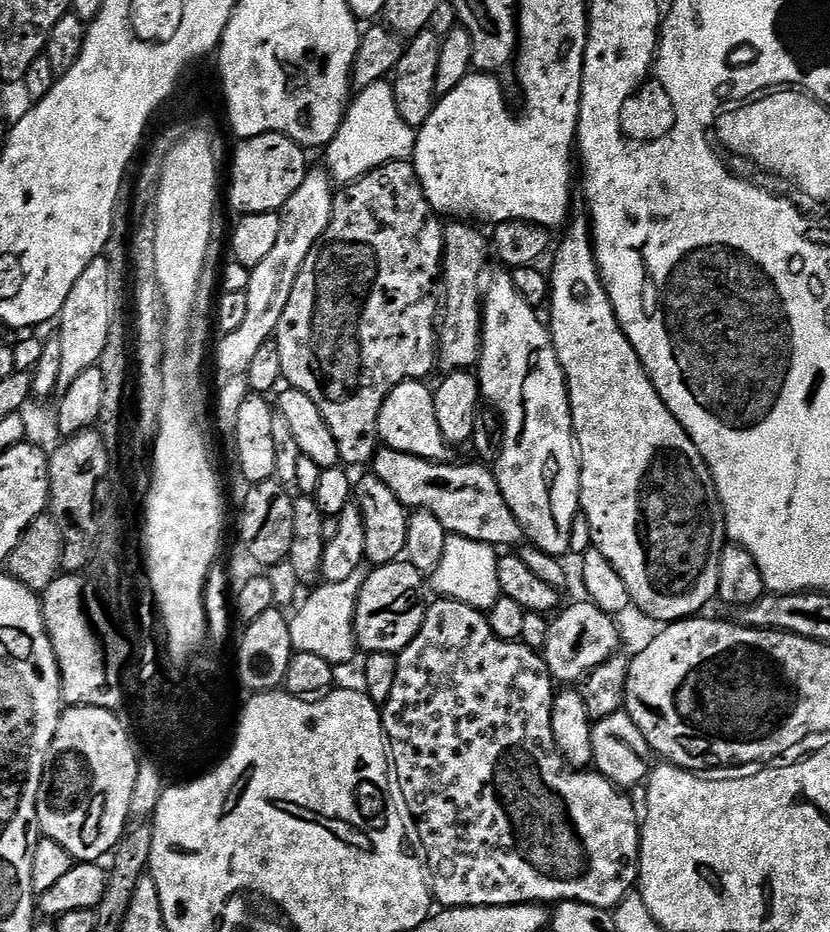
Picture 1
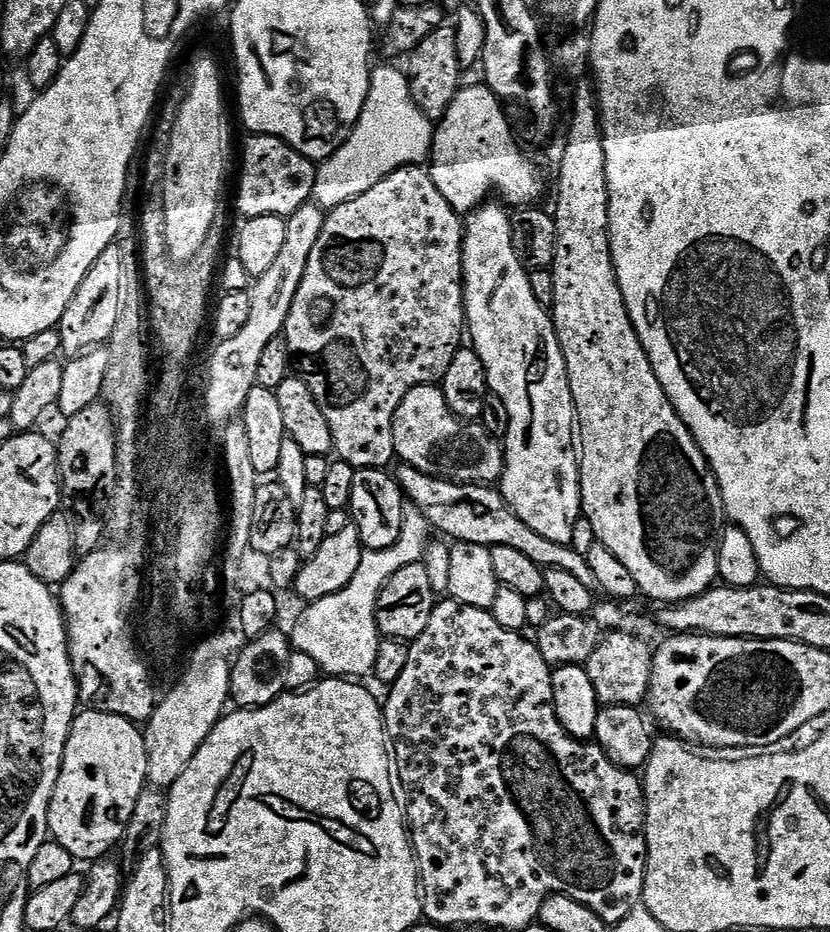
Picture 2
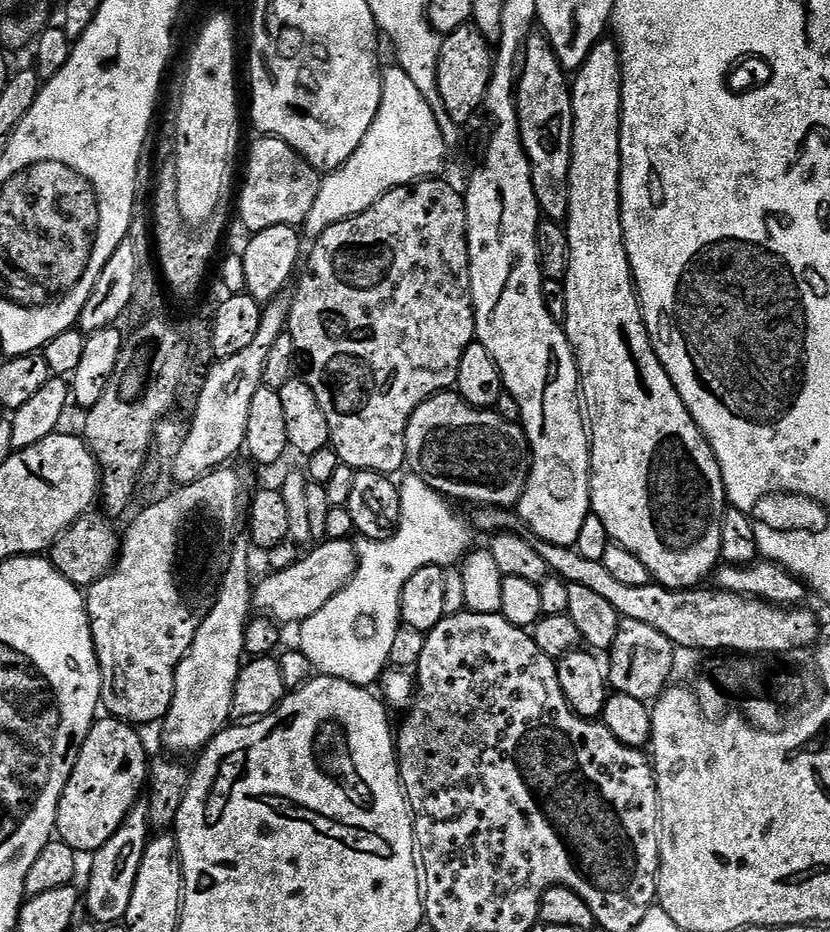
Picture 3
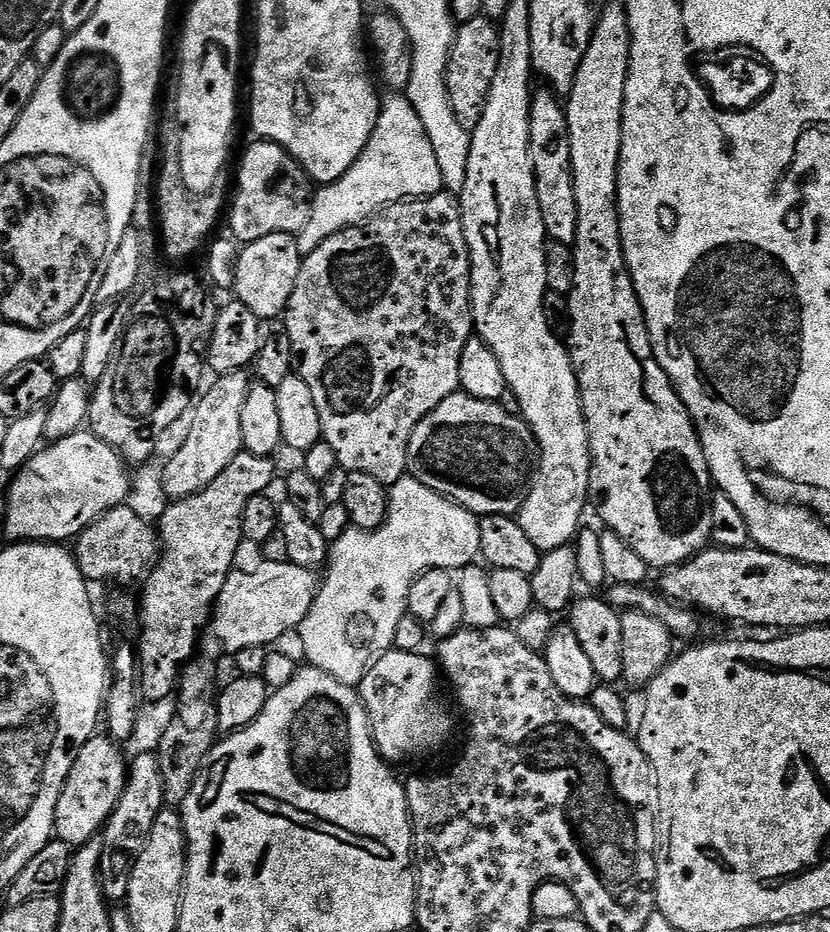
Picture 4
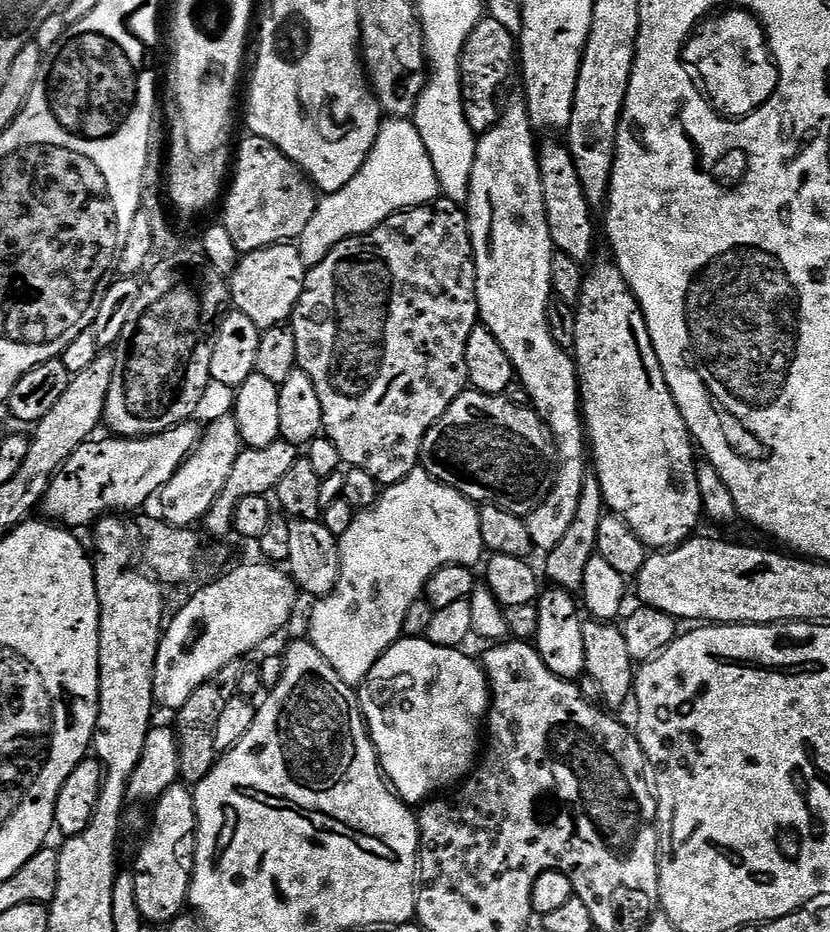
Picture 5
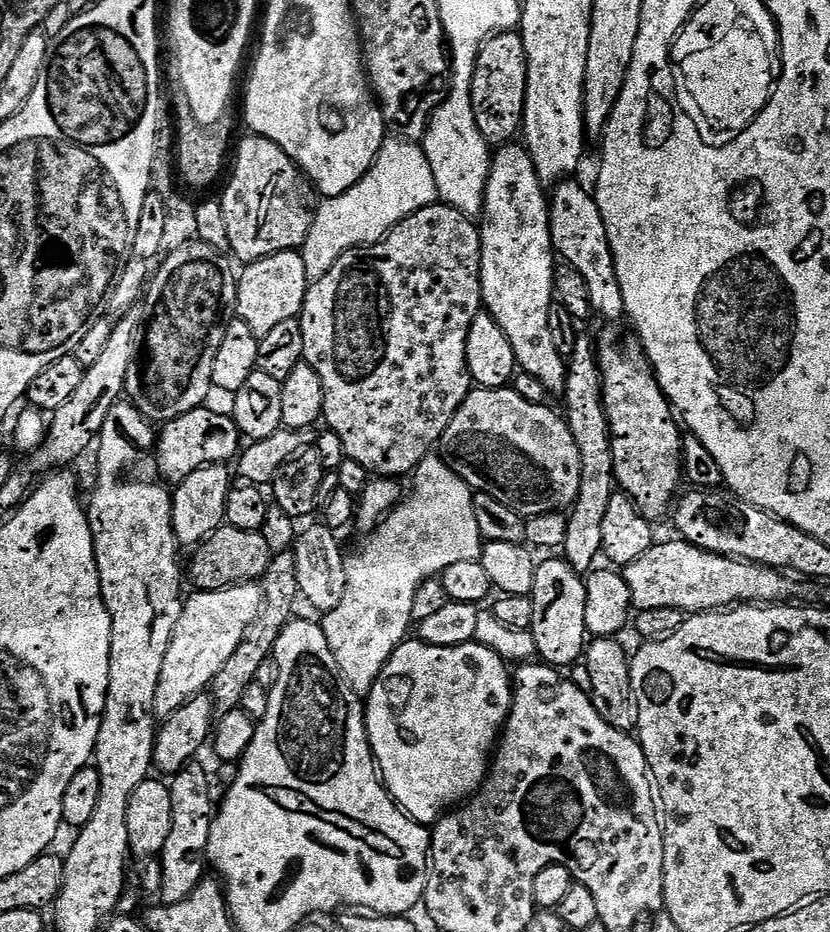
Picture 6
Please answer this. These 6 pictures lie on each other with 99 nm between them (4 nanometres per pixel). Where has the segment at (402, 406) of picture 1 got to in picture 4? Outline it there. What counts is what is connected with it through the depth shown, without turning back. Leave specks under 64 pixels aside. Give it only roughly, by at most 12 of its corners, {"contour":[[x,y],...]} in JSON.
{"contour":[[463,390],[408,443],[416,479],[515,517],[538,467],[523,416]]}

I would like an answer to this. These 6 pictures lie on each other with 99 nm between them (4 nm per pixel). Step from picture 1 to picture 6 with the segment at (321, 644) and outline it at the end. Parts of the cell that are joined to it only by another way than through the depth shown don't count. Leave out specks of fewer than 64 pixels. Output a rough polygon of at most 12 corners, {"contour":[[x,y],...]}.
{"contour":[[443,455],[346,564],[323,613],[334,662],[371,692],[414,594],[479,560],[473,489]]}

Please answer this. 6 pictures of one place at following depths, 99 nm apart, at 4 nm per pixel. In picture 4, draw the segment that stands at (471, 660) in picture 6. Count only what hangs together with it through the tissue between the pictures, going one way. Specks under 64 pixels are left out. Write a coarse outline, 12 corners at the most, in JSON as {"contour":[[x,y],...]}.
{"contour":[[385,652],[358,695],[385,761],[436,752],[437,661]]}

